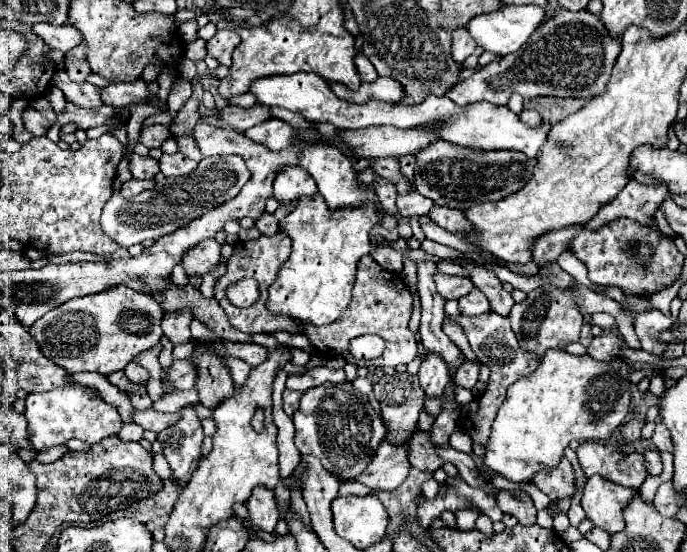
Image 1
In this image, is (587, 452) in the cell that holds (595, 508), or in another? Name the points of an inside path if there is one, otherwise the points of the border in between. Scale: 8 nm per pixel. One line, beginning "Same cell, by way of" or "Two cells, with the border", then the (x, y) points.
Two cells, with the border (588, 478), (593, 475), (600, 475), (607, 481), (637, 490)

